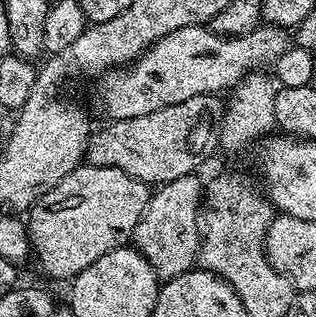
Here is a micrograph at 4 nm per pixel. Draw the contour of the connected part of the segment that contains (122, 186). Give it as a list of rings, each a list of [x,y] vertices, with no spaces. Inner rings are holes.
[[[82,163],[72,169],[27,213],[32,248],[49,277],[72,279],[107,251],[128,246],[139,219],[149,207],[150,186],[115,167]]]

